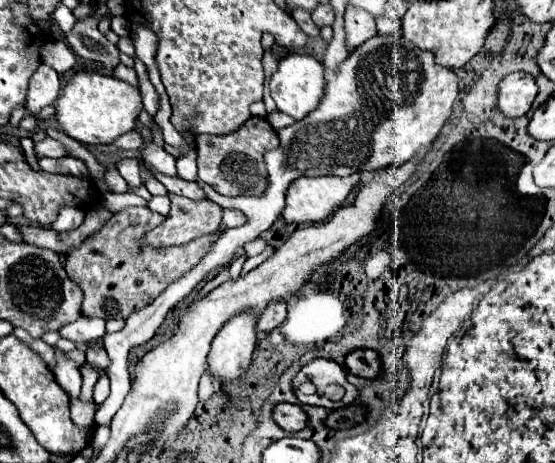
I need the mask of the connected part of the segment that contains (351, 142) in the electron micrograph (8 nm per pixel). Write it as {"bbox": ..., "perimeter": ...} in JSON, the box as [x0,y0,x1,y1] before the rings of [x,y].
{"bbox":[96,34,458,424],"perimeter":[[[400,34],[374,36],[364,46],[358,46],[338,68],[338,74],[326,84],[326,94],[320,106],[312,110],[306,118],[278,130],[280,146],[264,154],[268,170],[268,188],[262,196],[242,196],[226,198],[218,194],[210,184],[196,180],[206,192],[208,200],[220,204],[222,208],[242,210],[248,218],[248,226],[228,228],[210,246],[206,256],[192,266],[182,278],[174,280],[152,304],[132,312],[122,330],[114,334],[104,334],[102,344],[108,352],[110,366],[106,374],[110,378],[110,396],[98,406],[96,424],[110,424],[114,414],[120,410],[128,390],[128,354],[130,348],[146,344],[164,322],[166,314],[176,308],[212,270],[228,266],[236,258],[236,250],[258,238],[268,230],[274,220],[284,210],[284,194],[288,186],[304,176],[350,176],[354,172],[376,172],[396,164],[410,162],[420,150],[430,146],[440,134],[444,122],[452,112],[452,104],[458,96],[458,78],[450,68],[440,66],[432,52],[422,52],[412,42],[404,40]]]}

